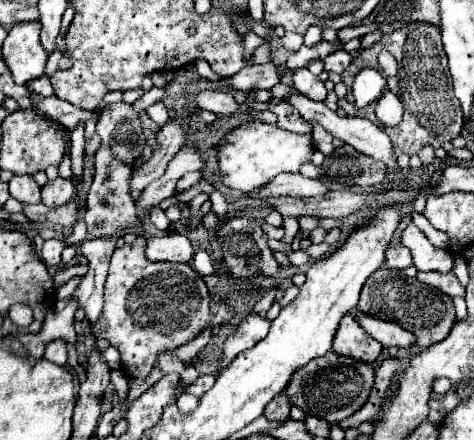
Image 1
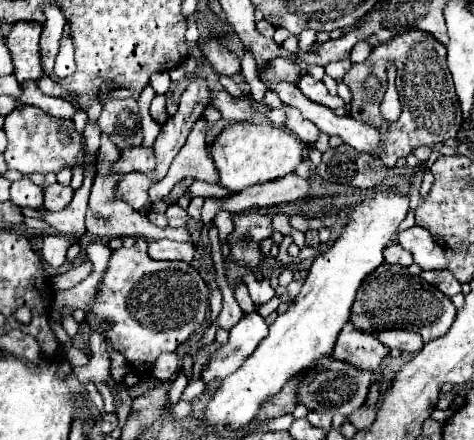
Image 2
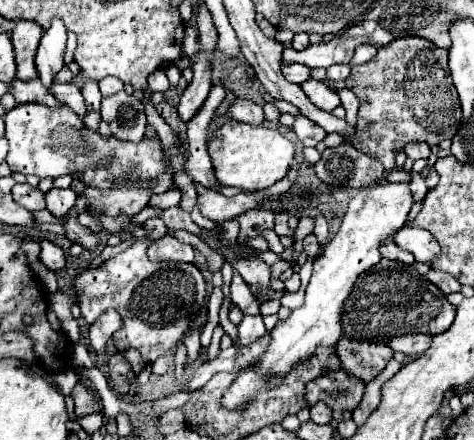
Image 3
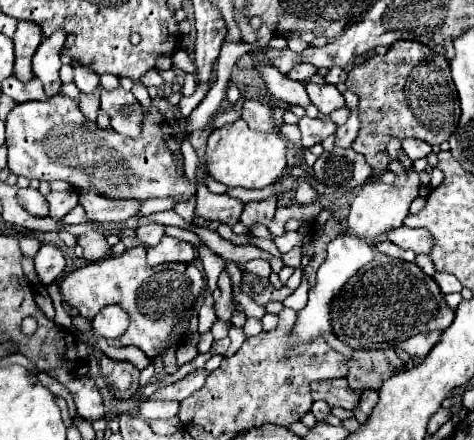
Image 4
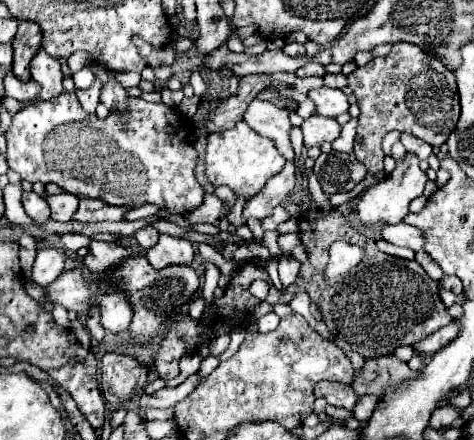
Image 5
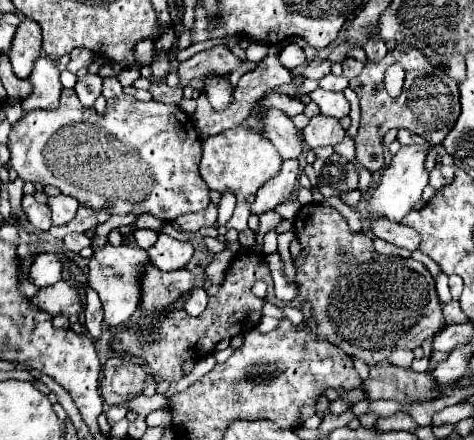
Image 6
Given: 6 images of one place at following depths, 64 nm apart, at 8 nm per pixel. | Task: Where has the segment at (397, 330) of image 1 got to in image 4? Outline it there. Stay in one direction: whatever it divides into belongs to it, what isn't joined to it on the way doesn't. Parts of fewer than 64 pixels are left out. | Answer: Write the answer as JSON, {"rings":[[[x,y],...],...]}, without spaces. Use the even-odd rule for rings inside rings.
{"rings":[[[442,332],[416,334],[416,336],[408,338],[408,340],[404,340],[402,344],[398,344],[396,348],[400,348],[400,350],[408,352],[412,358],[416,356],[418,360],[422,360],[422,358],[424,358],[424,354],[426,354],[426,352],[430,352],[430,348],[436,344],[436,340],[440,340],[440,334],[442,334]]]}

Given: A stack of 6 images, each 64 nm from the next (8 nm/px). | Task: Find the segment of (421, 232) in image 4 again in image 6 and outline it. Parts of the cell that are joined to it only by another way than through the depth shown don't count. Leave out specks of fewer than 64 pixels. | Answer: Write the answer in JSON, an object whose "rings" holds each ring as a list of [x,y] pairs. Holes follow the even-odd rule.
{"rings":[[[380,218],[380,220],[372,220],[370,228],[378,238],[382,238],[390,244],[396,244],[400,248],[416,250],[420,246],[420,234],[414,228],[408,228],[404,224],[396,224],[396,222]]]}

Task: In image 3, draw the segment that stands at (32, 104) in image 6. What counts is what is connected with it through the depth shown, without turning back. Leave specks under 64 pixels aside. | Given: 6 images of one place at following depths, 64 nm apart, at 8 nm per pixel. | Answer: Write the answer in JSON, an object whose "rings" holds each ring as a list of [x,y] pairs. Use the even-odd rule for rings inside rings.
{"rings":[[[52,18],[50,28],[44,32],[38,54],[36,54],[36,68],[40,74],[40,80],[44,86],[52,84],[52,78],[58,74],[62,68],[62,54],[66,48],[66,28],[60,18]]]}

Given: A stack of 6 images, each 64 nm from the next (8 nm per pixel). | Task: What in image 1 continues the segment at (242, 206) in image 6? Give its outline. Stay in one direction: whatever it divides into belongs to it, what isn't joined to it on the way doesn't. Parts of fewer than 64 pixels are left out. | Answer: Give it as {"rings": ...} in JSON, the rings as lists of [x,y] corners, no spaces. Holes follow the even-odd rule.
{"rings":[[[246,122],[226,134],[226,144],[218,152],[222,184],[234,190],[250,192],[272,182],[282,172],[300,172],[302,164],[314,154],[310,134],[292,134],[266,122]]]}

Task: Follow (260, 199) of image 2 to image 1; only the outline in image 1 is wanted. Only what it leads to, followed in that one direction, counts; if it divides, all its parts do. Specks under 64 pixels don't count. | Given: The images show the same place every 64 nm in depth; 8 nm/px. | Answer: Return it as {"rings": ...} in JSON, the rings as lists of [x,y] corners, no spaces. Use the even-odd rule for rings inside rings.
{"rings":[[[280,174],[270,184],[258,188],[258,196],[320,196],[330,188],[318,178],[306,178],[302,174]]]}

